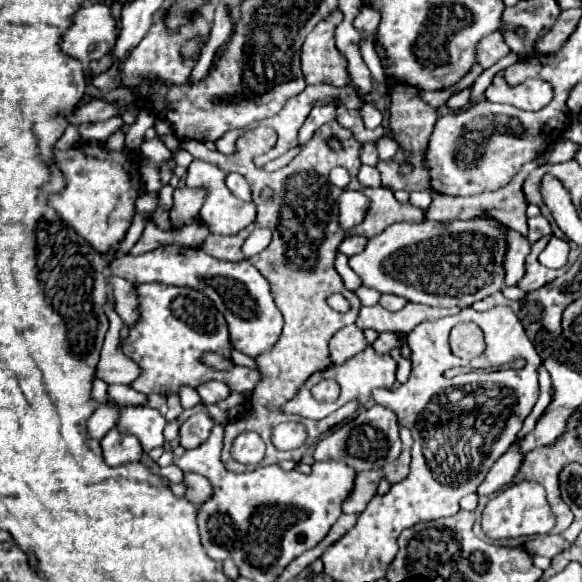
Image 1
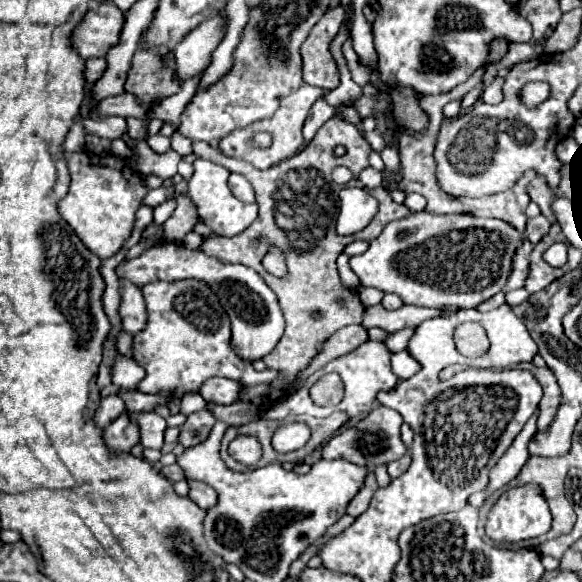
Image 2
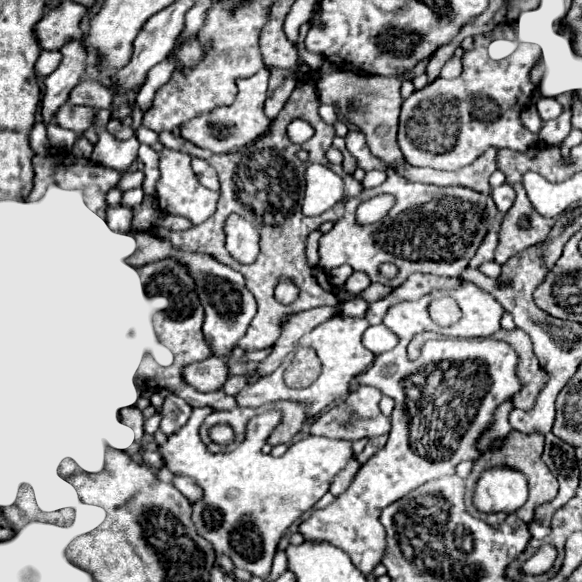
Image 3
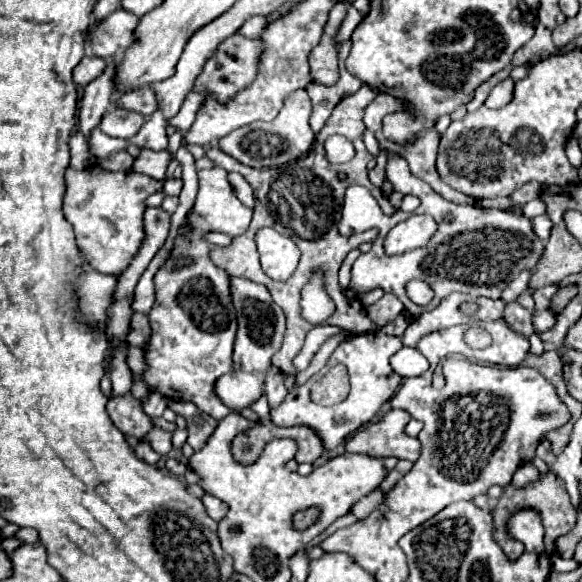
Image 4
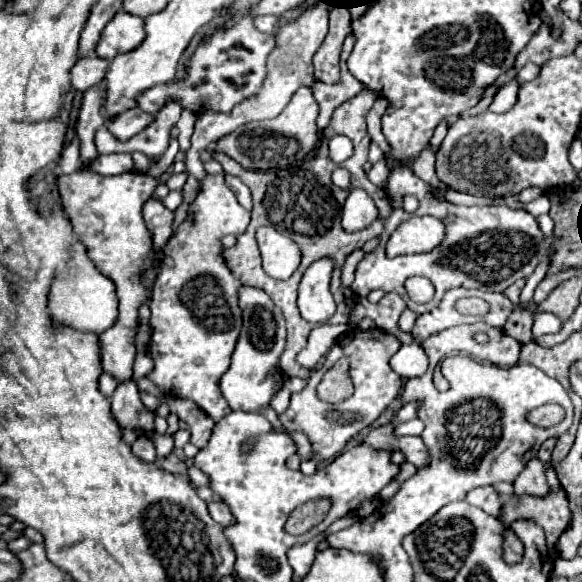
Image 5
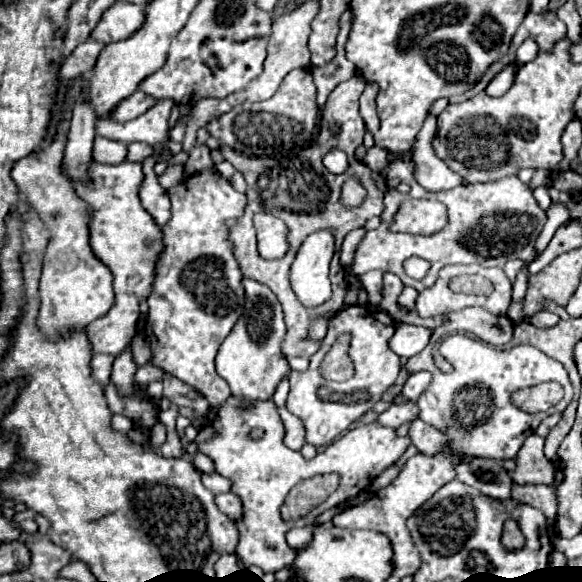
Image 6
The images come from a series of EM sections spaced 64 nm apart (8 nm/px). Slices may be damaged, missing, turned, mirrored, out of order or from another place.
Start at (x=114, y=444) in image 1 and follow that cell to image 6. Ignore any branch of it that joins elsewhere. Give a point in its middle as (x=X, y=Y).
(x=125, y=368)

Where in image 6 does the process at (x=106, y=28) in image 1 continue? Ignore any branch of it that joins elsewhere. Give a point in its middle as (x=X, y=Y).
(x=119, y=26)

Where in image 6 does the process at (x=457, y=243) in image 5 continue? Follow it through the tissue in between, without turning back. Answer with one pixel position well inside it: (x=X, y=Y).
(x=491, y=224)

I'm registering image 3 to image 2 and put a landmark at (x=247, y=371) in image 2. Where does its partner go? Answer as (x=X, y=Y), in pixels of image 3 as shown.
(x=220, y=356)

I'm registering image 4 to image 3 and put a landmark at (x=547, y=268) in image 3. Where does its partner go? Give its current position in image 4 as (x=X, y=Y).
(x=579, y=301)

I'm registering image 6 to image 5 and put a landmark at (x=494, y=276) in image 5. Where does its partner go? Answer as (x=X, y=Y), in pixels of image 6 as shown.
(x=490, y=256)

